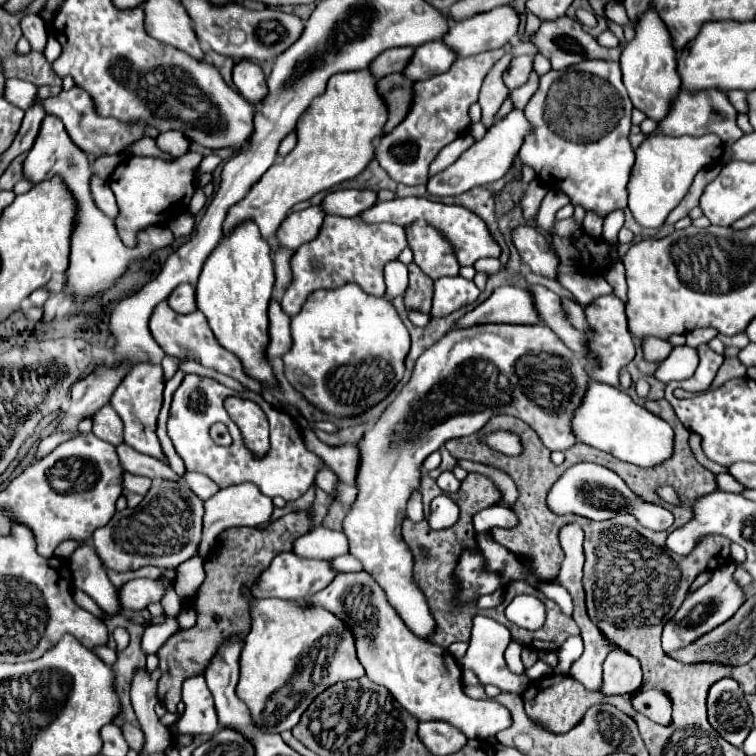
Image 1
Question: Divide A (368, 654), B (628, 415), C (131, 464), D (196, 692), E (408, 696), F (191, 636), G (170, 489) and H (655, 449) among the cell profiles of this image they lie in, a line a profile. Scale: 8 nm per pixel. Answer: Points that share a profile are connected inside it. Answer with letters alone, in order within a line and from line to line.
A E
B H
C
D
F
G

